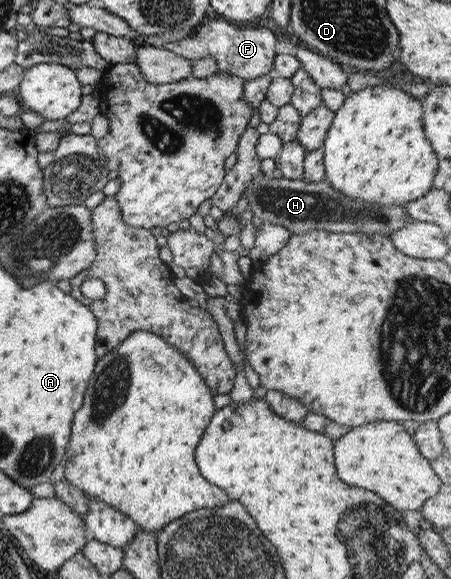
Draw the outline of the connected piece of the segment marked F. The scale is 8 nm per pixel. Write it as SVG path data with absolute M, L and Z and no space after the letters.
M219 16L215 17L214 19L209 19L206 18L205 21L203 21L203 24L201 27L198 28L197 31L192 32L191 35L187 36L186 38L183 38L183 40L179 40L179 42L173 42L171 43L165 43L161 42L158 40L159 37L155 38L154 40L157 39L157 42L155 42L159 47L163 48L170 48L175 54L178 54L179 56L183 56L183 58L187 58L187 60L194 62L196 60L201 60L201 58L213 58L215 60L215 65L216 65L216 72L217 73L222 73L222 74L227 74L236 78L239 78L241 81L251 81L254 80L255 78L267 75L267 74L272 74L272 65L273 65L273 58L276 55L275 48L276 48L276 36L274 36L269 30L265 28L254 28L254 27L248 27L248 26L235 26L235 24L231 24L231 22L220 18Z

